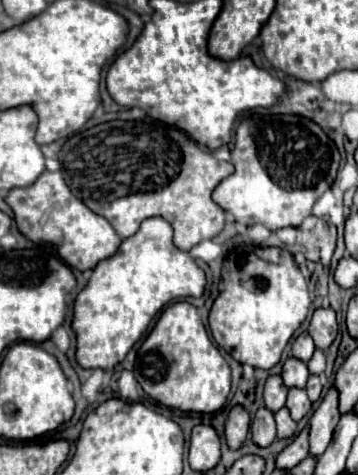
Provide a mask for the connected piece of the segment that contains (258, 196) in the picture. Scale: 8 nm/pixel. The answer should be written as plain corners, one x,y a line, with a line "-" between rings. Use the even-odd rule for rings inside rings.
246,113
240,117
236,127
236,147
232,151
232,163
236,167
234,175
226,177
214,189
212,199
242,225
262,223
270,231
278,231
284,227
300,227
302,221
312,213
314,203
326,189
330,189
330,185
336,179
340,153
334,141
314,121
306,117
300,115
264,117
260,113

